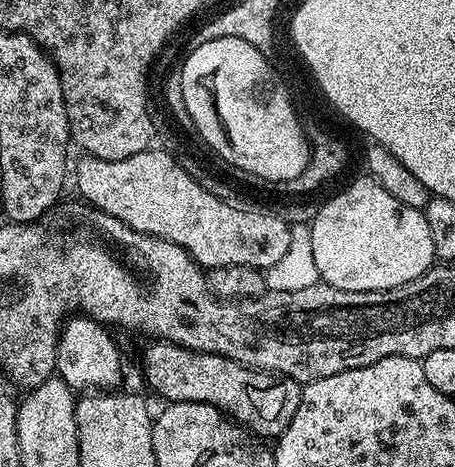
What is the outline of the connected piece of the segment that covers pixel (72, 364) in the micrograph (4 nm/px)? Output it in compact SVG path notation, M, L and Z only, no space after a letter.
M70 316L65 319L61 328L61 339L57 341L56 377L62 378L75 392L109 392L121 382L121 354L113 343L108 329L94 318L88 316Z

